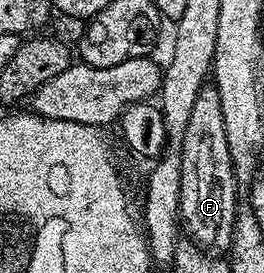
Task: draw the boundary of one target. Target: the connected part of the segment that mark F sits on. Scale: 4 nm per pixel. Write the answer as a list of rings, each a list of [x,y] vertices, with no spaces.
[[[204,87],[196,95],[188,128],[182,140],[180,163],[180,214],[184,233],[199,249],[229,250],[234,240],[234,220],[238,217],[239,181],[234,177],[232,155],[228,155],[228,139],[224,135],[224,111],[220,111],[220,95],[213,87]]]

